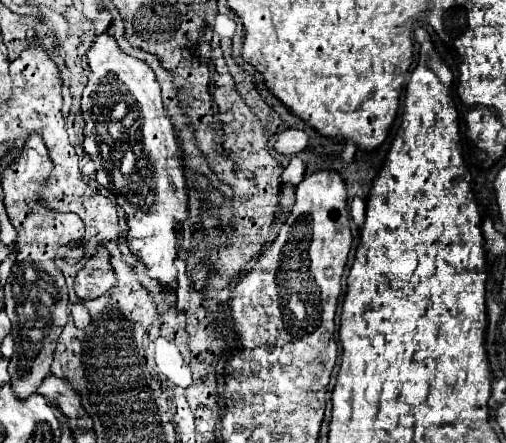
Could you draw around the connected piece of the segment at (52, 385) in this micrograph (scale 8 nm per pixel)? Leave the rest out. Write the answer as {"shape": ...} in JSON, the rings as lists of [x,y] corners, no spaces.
{"shape":[[[49,375],[45,379],[45,385],[41,385],[37,389],[37,393],[49,397],[51,403],[57,405],[61,409],[61,413],[69,419],[87,415],[81,399],[79,399],[79,391],[75,391],[75,387],[71,387],[71,383],[67,383],[67,379],[63,379],[63,377]]]}

